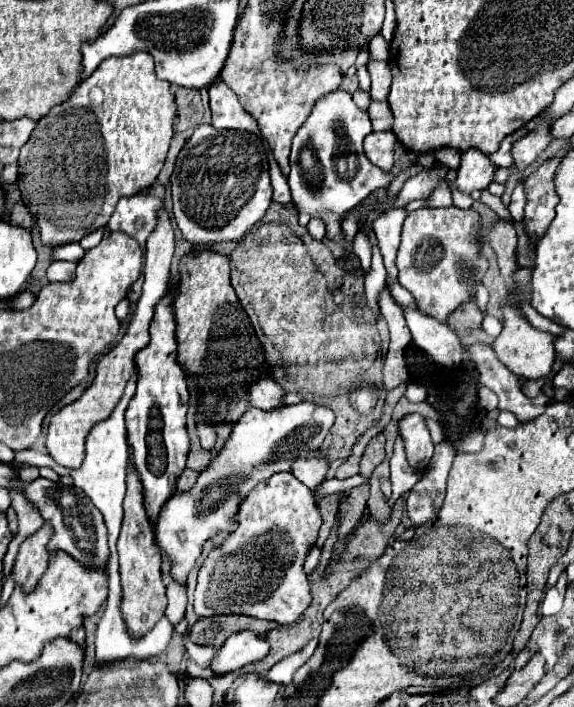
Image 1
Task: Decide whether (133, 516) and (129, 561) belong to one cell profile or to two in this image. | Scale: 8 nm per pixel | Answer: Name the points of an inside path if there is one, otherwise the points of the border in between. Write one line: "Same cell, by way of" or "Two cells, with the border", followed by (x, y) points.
Same cell, by way of (129, 539)

